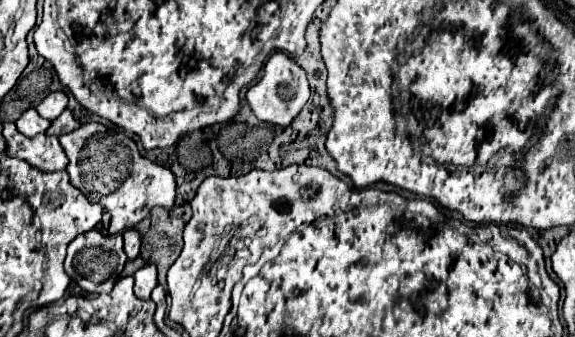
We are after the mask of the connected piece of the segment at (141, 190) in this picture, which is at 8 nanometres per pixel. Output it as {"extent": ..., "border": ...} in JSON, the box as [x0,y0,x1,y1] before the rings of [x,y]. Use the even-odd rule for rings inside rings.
{"extent":[96,143,176,235],"border":[[[130,143],[130,171],[126,171],[126,179],[122,179],[122,183],[118,183],[118,187],[114,187],[110,195],[102,195],[102,199],[96,201],[112,215],[108,231],[110,235],[116,235],[140,223],[150,213],[152,207],[172,207],[174,195],[176,195],[176,181],[172,171],[148,161],[138,153],[136,143]]]}

